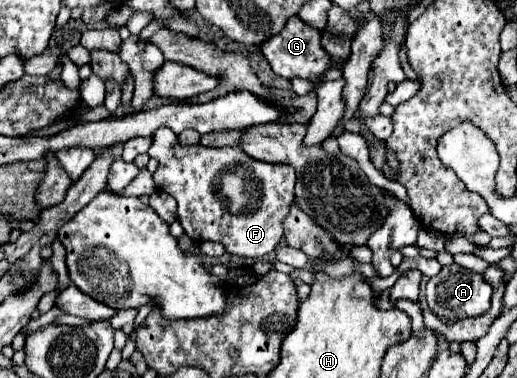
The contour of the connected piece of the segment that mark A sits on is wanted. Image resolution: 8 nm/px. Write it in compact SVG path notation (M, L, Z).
M452 263L448 267L442 267L438 275L434 275L426 283L426 303L432 309L432 313L444 321L458 321L466 317L482 315L490 309L490 285L482 279L480 273L474 273L458 263Z

